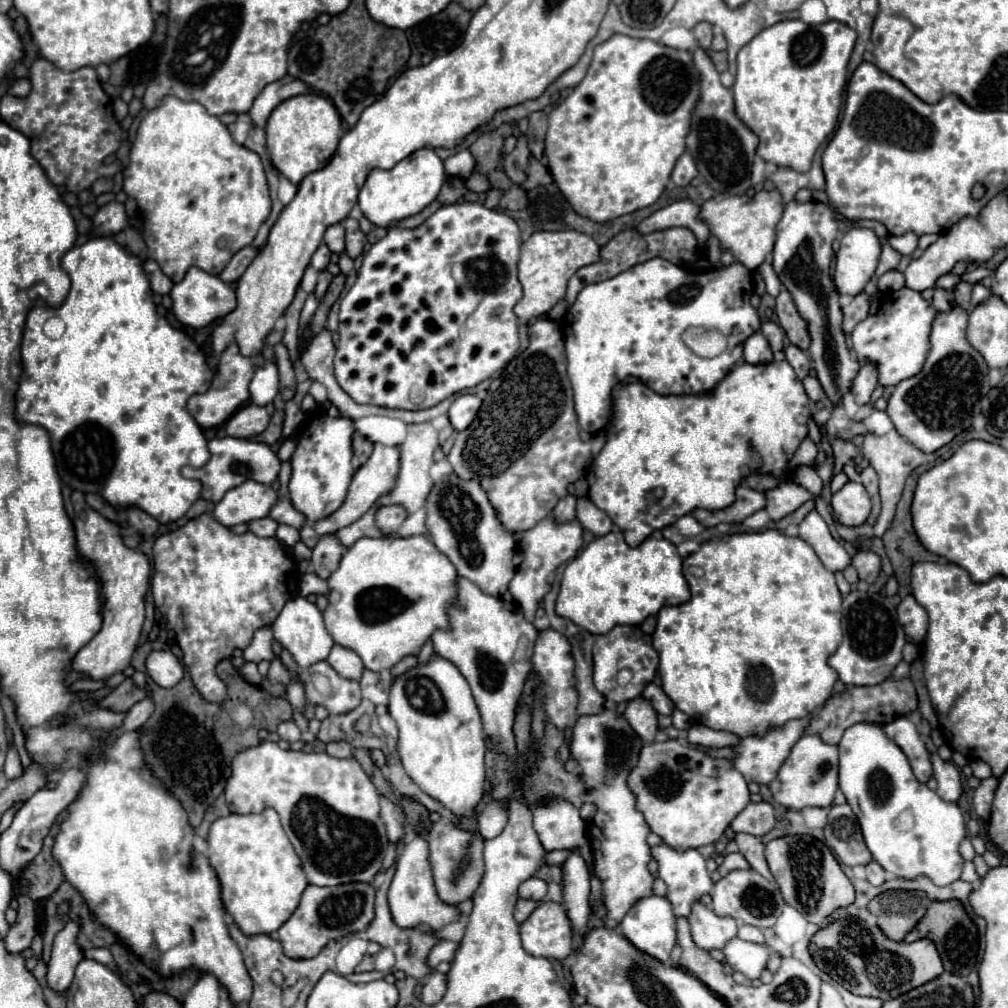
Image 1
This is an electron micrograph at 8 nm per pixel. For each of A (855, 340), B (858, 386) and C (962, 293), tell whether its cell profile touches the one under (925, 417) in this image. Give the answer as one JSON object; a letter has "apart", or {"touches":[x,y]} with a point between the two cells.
{"A":{"touches":[926,353]},"B":"apart","C":{"touches":[962,307]}}

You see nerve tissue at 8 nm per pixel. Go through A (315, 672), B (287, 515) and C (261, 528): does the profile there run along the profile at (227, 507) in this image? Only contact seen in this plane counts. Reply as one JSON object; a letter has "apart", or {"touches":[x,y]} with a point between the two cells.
{"A":"apart","B":{"touches":[273,505]},"C":{"touches":[257,519]}}

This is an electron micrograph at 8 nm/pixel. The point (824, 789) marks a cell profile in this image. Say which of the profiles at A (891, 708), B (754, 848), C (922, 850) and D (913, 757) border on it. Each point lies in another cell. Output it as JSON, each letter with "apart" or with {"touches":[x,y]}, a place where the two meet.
{"A":{"touches":[820,738]},"B":"apart","C":{"touches":[838,765]},"D":"apart"}

